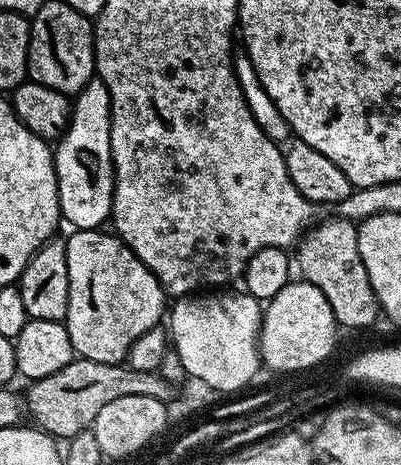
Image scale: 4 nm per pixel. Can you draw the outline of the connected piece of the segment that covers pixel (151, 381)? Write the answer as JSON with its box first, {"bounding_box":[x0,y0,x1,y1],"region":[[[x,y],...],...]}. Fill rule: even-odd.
{"bounding_box":[24,358,175,438],"region":[[[75,358],[64,366],[64,370],[56,370],[56,374],[48,374],[48,378],[29,381],[30,389],[24,392],[24,408],[35,425],[43,432],[55,438],[69,438],[87,431],[93,425],[96,414],[108,406],[108,402],[116,402],[116,398],[143,396],[170,402],[174,396],[175,385],[158,372],[132,370],[125,363],[105,364]]]}

